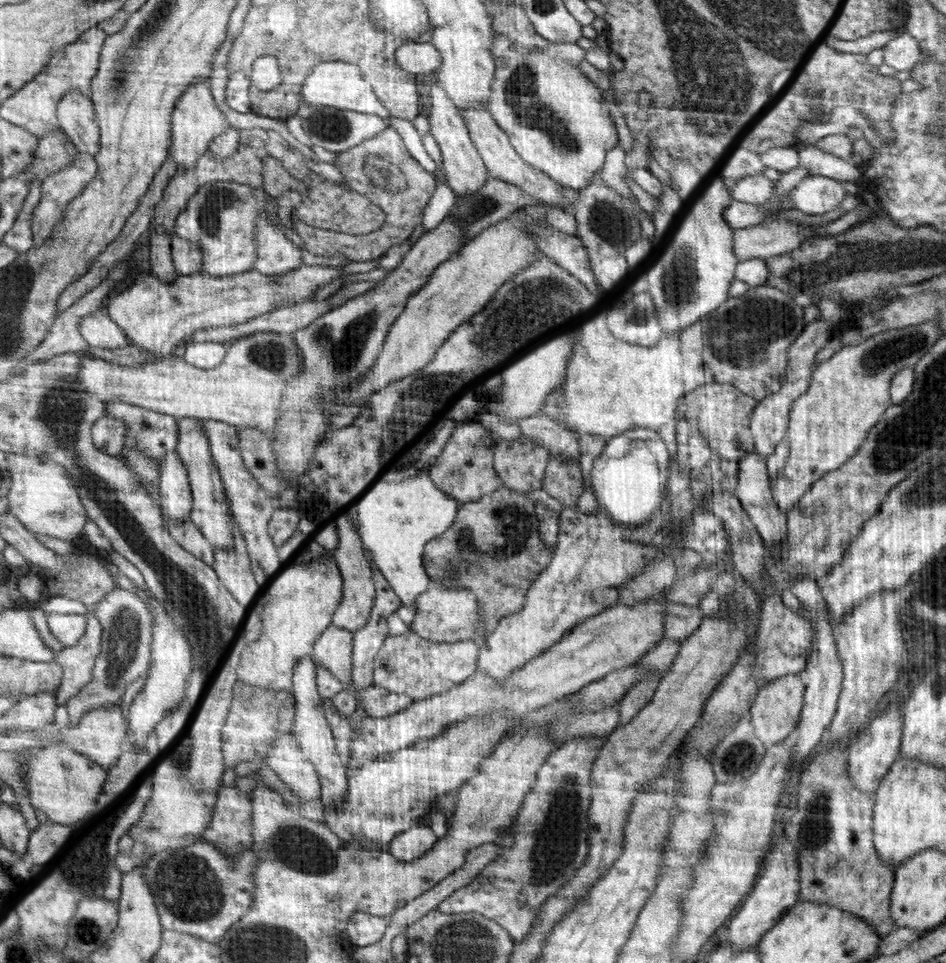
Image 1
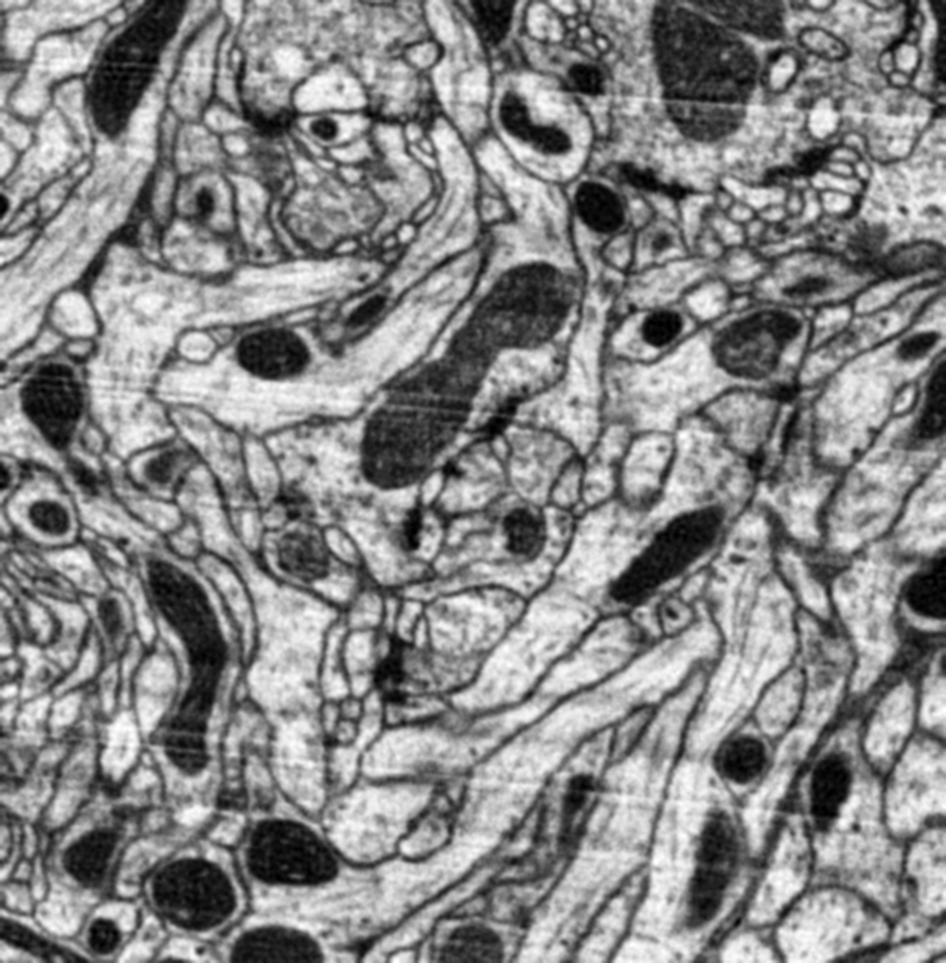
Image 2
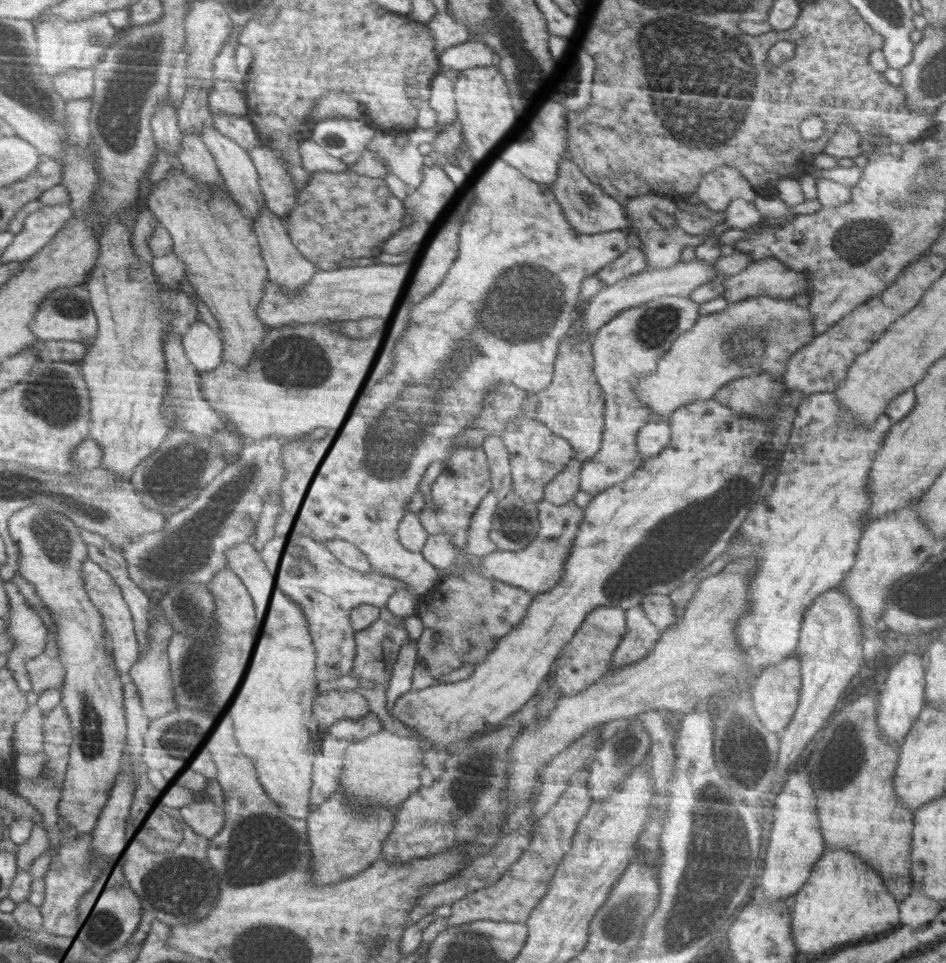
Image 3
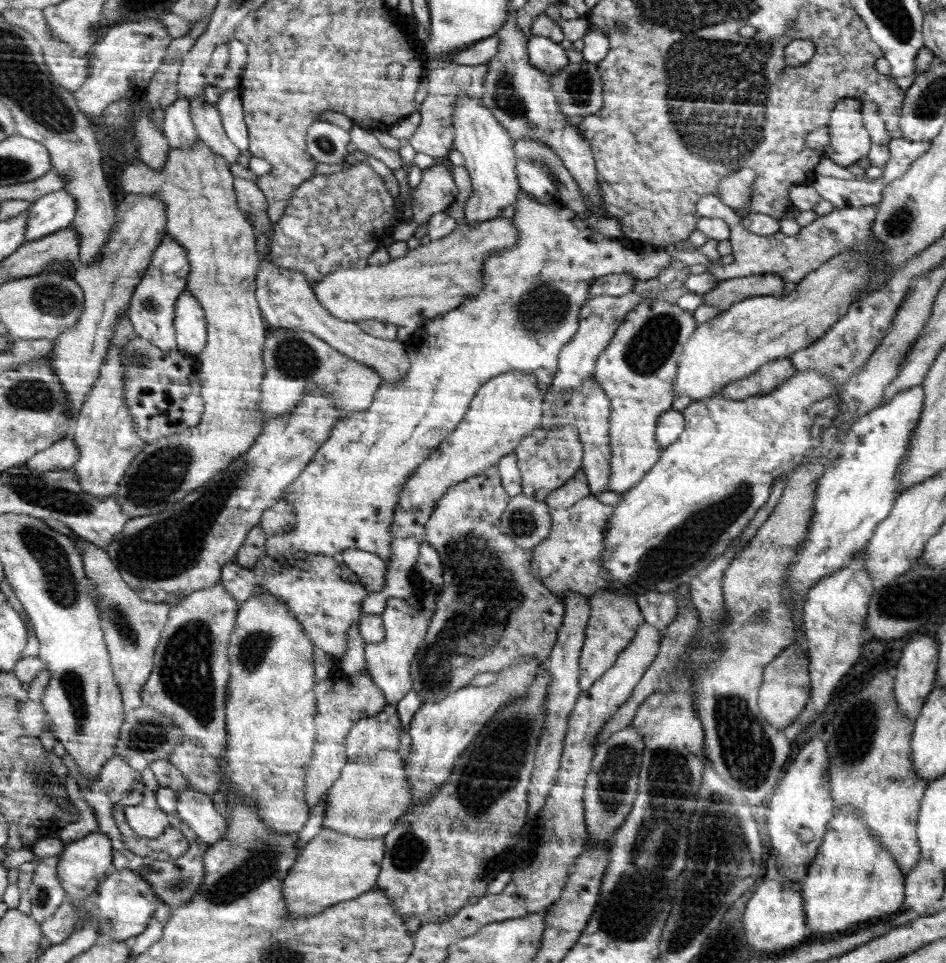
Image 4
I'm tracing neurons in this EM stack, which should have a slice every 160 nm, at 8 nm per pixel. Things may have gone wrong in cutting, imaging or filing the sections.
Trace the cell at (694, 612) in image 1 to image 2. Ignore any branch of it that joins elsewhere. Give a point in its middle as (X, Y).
(675, 616)

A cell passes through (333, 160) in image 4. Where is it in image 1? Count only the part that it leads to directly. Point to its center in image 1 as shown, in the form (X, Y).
(334, 129)

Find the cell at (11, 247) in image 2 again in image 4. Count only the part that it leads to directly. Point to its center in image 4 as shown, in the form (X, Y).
(50, 214)

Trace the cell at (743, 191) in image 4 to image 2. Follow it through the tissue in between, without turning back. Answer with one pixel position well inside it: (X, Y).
(691, 207)

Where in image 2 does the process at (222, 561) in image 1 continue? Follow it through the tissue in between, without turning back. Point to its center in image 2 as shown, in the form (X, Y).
(233, 591)

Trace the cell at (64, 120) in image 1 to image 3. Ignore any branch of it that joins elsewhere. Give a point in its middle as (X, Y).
(77, 84)

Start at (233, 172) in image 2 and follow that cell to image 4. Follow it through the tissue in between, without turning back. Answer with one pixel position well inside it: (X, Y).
(210, 127)

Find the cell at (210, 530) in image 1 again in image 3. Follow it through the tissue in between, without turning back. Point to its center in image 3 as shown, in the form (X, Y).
(273, 686)

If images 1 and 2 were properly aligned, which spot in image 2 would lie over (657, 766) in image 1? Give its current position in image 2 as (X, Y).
(661, 770)

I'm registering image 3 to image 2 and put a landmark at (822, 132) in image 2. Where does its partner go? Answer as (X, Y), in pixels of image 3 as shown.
(815, 128)

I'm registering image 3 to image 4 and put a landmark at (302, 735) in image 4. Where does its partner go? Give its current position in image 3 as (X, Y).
(292, 730)

